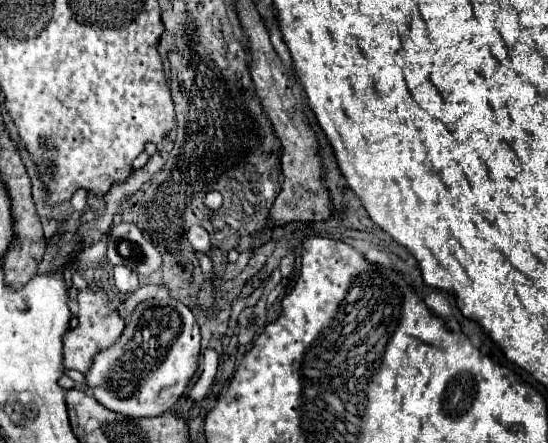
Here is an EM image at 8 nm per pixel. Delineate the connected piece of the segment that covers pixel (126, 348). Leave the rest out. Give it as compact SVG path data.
M173 297L143 301L131 313L125 331L109 349L93 357L85 383L93 397L127 417L153 417L169 411L197 371L201 333L191 309Z

